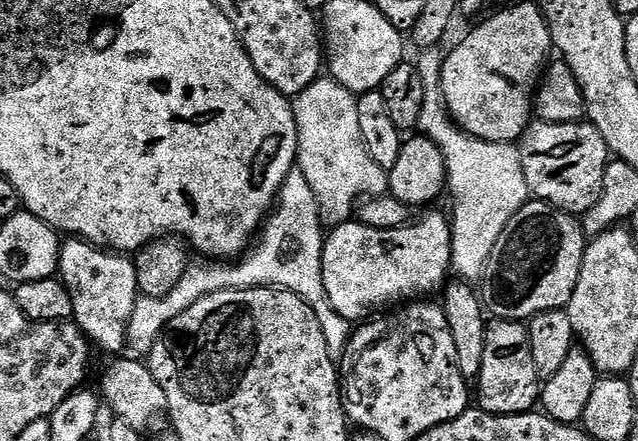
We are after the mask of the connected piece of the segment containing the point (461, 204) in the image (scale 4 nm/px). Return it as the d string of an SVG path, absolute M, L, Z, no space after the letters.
M425 49L415 59L419 77L423 77L423 113L419 113L419 131L424 138L439 145L445 158L447 191L453 194L451 226L453 229L453 265L462 280L477 281L484 276L495 241L507 229L511 217L530 202L527 177L523 177L520 146L475 139L453 122L445 105L441 78L445 55L437 49Z

